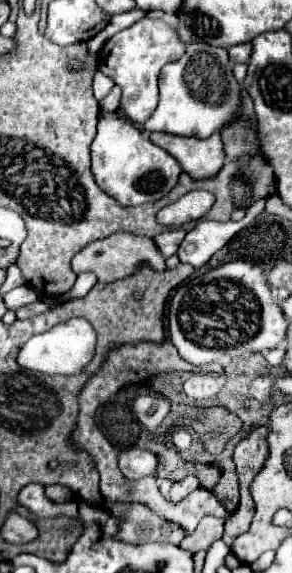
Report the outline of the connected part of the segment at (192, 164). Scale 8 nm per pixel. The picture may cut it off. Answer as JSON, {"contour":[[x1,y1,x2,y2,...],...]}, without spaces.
{"contour":[[151,133,149,139,169,151,181,165,185,173,193,179,213,177,225,163,223,143,219,133,199,139,199,137,179,137,167,133]]}

